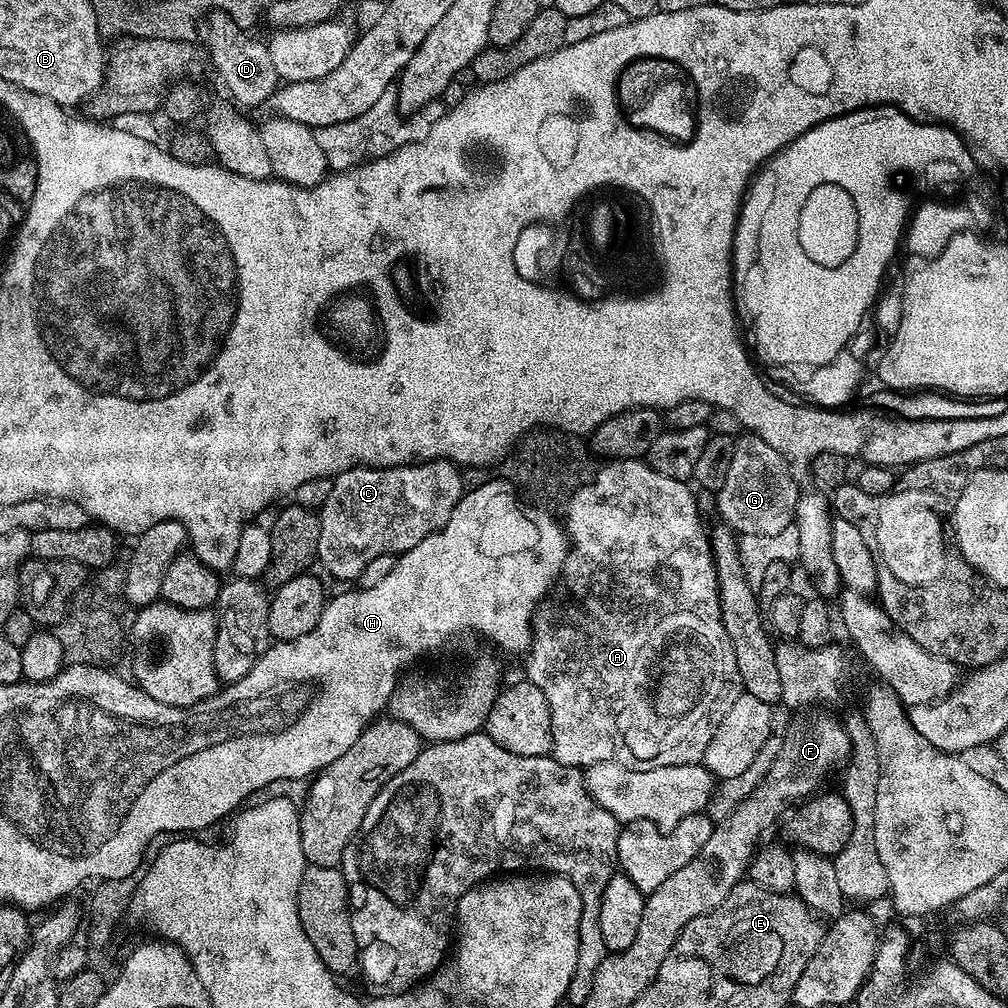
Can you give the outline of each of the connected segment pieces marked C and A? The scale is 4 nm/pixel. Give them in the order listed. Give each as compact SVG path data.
M422 460L393 468L365 468L357 466L340 472L332 480L330 495L318 509L318 560L336 580L359 581L362 570L383 556L399 557L409 552L422 538L440 531L454 514L454 506L466 495L465 473L451 460Z
M643 459L638 460L608 460L605 468L595 473L586 486L582 486L573 496L566 501L568 508L568 520L566 519L566 540L570 547L567 549L564 559L564 570L562 573L562 584L568 591L568 601L565 604L556 604L553 608L545 607L537 611L532 617L532 647L527 649L526 661L528 660L528 672L526 678L546 697L546 706L550 706L550 718L552 719L552 750L551 755L558 762L562 762L571 768L581 768L586 770L592 764L598 762L618 762L618 766L626 766L634 770L654 770L658 766L682 766L683 764L699 764L703 761L706 746L710 746L710 738L714 738L714 730L718 730L718 722L726 718L726 710L738 702L742 695L742 685L738 672L738 658L734 656L734 646L730 642L730 634L726 634L726 626L722 624L722 614L720 613L720 590L718 578L716 577L716 566L712 561L712 542L709 529L704 529L704 524L700 521L700 508L696 505L696 496L687 487L685 481L666 478L666 474L658 474Z

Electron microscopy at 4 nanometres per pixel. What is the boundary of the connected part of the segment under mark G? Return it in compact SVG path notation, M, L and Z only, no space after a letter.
M755 434L735 437L734 458L722 490L715 493L716 508L725 525L740 536L746 534L779 534L793 527L796 503L802 488L796 484L791 468L779 448L770 446Z

